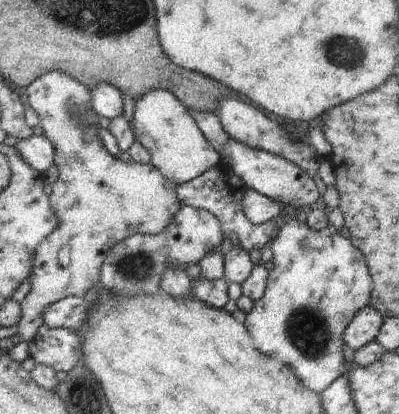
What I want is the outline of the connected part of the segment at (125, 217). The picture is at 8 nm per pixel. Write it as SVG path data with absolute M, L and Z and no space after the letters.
M49 71L37 77L26 88L29 106L40 120L44 135L56 146L55 163L58 179L51 184L50 201L58 218L58 228L47 240L39 245L31 277L31 289L20 303L23 316L18 324L19 336L23 341L32 341L39 329L46 327L43 315L51 303L67 297L86 297L87 293L102 284L102 268L109 251L121 241L136 234L158 235L171 225L175 215L181 211L181 201L177 197L177 186L149 163L123 163L113 157L101 137L99 137L100 115L93 109L91 91L73 77L61 71Z

